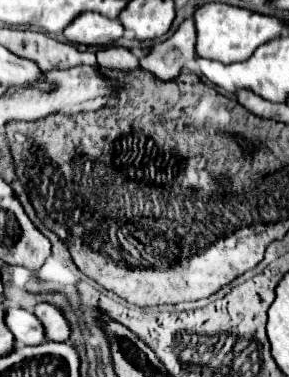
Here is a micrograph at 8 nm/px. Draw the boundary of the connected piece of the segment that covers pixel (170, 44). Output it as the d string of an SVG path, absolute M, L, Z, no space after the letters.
M185 19L179 29L165 39L163 43L155 43L151 53L141 59L141 67L159 75L159 79L169 81L175 79L187 61L195 59L195 43L197 31L195 31L195 19Z

